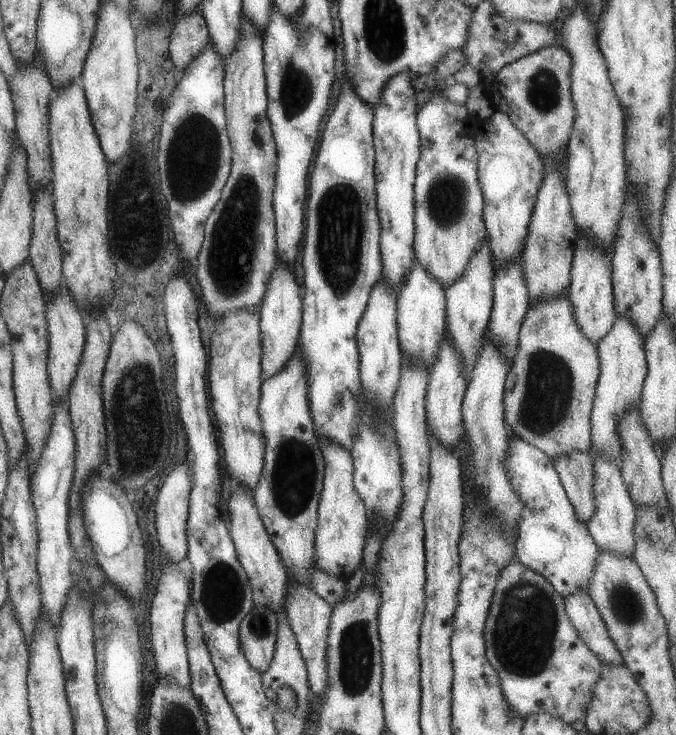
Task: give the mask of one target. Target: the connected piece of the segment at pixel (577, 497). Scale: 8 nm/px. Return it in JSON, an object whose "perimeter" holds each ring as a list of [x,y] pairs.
{"perimeter":[[[571,451],[552,462],[577,518],[584,524],[594,512],[593,459],[589,452]]]}

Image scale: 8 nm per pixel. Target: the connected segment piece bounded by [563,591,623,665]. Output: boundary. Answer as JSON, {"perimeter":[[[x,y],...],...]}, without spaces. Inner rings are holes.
{"perimeter":[[[575,591],[563,600],[564,611],[587,648],[605,664],[623,664],[591,597],[583,591]]]}

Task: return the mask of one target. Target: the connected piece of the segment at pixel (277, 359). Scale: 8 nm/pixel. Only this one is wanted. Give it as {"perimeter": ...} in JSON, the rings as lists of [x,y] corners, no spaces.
{"perimeter":[[[278,262],[266,284],[266,293],[258,310],[258,327],[260,330],[262,378],[278,373],[298,346],[301,324],[302,300],[297,296],[297,286],[293,284],[293,276],[285,265]]]}

